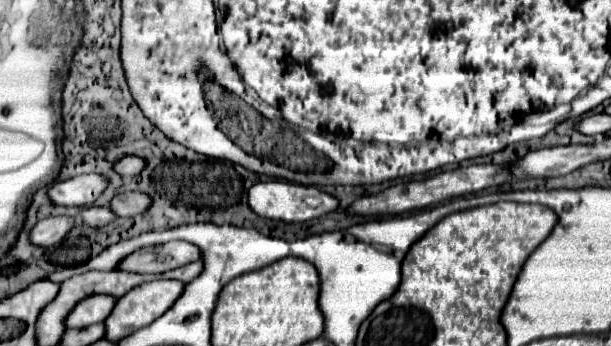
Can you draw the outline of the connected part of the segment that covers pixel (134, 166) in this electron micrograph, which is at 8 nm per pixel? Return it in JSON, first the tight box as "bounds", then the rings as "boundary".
{"bounds":[113,156,143,178],"boundary":[[[127,156],[127,158],[121,158],[119,162],[115,162],[113,170],[123,178],[131,178],[143,170],[143,160],[139,160],[135,156]]]}

